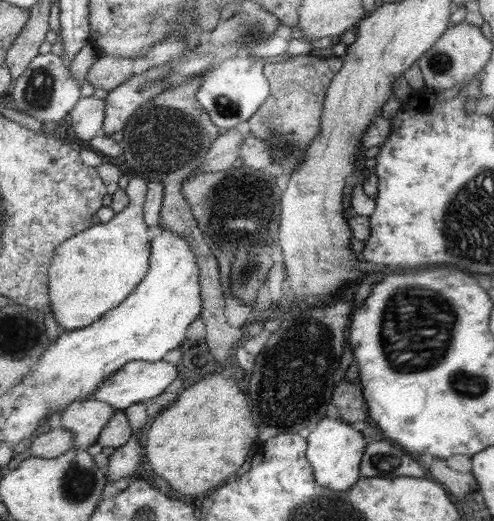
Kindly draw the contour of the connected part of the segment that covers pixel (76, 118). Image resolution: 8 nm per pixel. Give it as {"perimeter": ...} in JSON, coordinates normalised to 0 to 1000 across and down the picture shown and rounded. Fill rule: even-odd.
{"perimeter":[[[164,186],[146,207],[140,226],[162,269],[178,274],[188,263],[215,259],[209,248],[213,190]]]}

